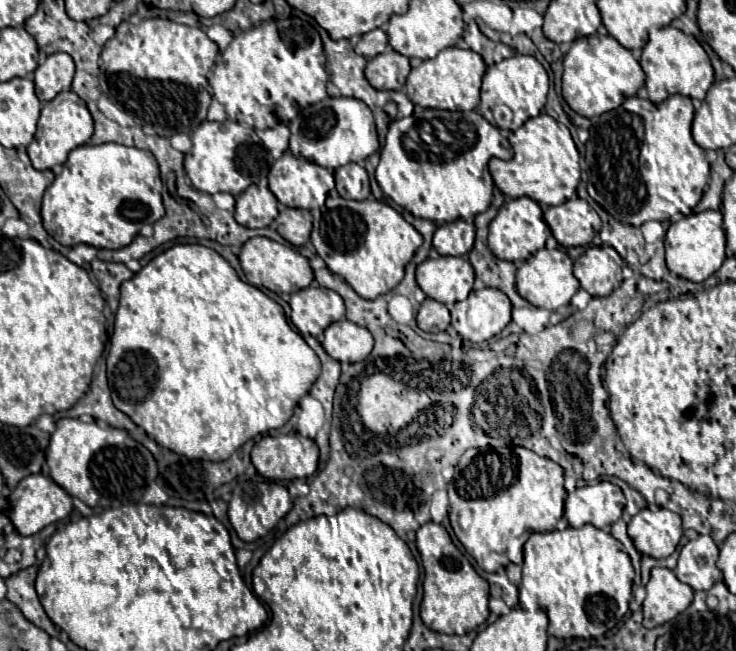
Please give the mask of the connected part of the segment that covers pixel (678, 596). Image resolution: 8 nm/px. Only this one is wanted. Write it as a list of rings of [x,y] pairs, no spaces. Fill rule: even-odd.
[[[654,567],[652,577],[646,585],[646,599],[644,599],[644,621],[646,629],[658,627],[678,613],[682,613],[692,603],[694,589],[682,583],[674,571],[664,567]]]

